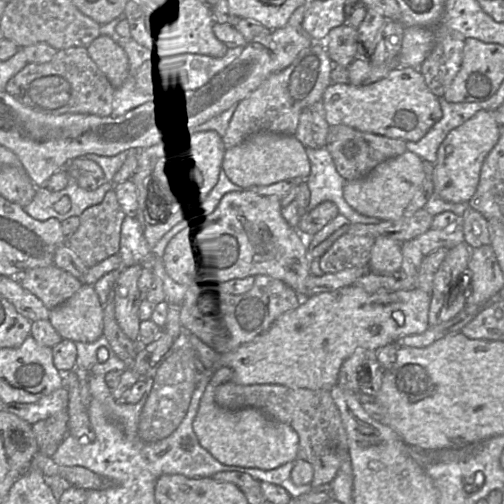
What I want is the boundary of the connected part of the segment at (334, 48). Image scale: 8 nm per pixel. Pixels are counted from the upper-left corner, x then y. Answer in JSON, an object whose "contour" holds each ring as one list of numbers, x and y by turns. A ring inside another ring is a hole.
{"contour":[[346,24,335,27,329,32,324,46,334,65,349,67,358,57,358,31]]}

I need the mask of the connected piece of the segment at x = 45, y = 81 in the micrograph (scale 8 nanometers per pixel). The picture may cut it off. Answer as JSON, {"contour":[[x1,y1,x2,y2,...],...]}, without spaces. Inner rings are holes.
{"contour":[[72,47,58,50,54,59,48,63,28,63,8,81,5,91,36,112,54,116,62,114,91,114,107,117,111,116,113,111,116,89,89,56,86,47]]}

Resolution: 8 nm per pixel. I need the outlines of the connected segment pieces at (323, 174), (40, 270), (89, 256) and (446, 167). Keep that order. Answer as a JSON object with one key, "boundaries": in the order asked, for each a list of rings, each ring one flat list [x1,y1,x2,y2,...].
{"boundaries":[[[325,146,305,149,310,162,310,173,306,179,310,191,307,211,324,201,331,201,337,206,339,214,345,216,352,224,379,224,381,222,378,218,358,213,345,201,343,188,346,180,338,173]],[[55,264,29,269,18,279,23,288,37,296,49,309,71,297,83,284]],[[110,189,103,200,85,209,79,216,78,228,67,237,67,243,89,268,104,259,119,253,121,225,126,214,121,209,114,189]],[[478,111,472,118,451,130,439,146,437,161,433,164,432,181,434,193,437,193,443,200,453,203,469,202,474,195,479,184,482,164,500,137,500,125,495,119,494,112]]]}

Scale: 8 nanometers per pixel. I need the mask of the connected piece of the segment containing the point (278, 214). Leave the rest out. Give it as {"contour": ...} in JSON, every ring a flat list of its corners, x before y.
{"contour":[[251,189,226,193,209,215,178,231,166,245,161,258,167,274,183,285,264,274,283,281,302,296,305,280,311,274,306,238,284,219,280,200,274,196,259,195]]}

